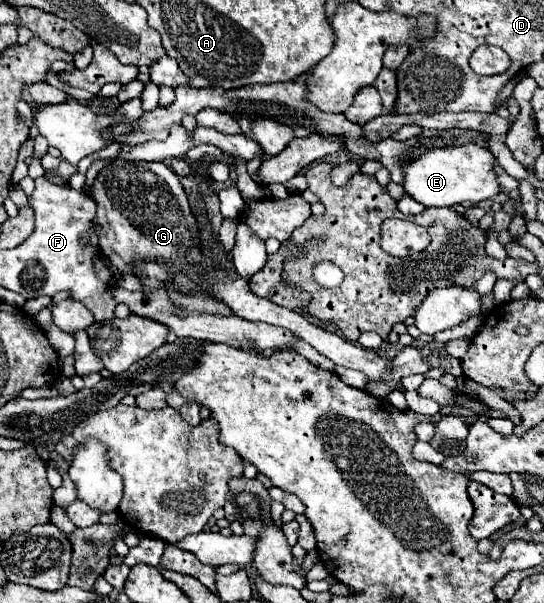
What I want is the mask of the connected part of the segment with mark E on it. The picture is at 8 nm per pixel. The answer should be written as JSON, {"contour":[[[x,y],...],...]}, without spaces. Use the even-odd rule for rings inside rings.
{"contour":[[[475,143],[461,147],[433,149],[405,167],[405,193],[425,207],[453,207],[453,205],[477,205],[499,193],[499,179],[495,173],[495,155]]]}

